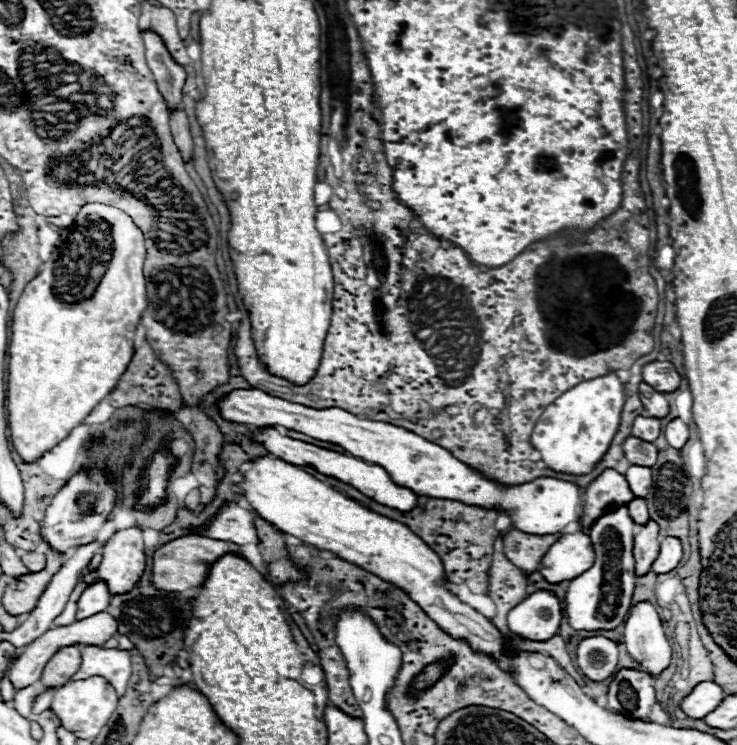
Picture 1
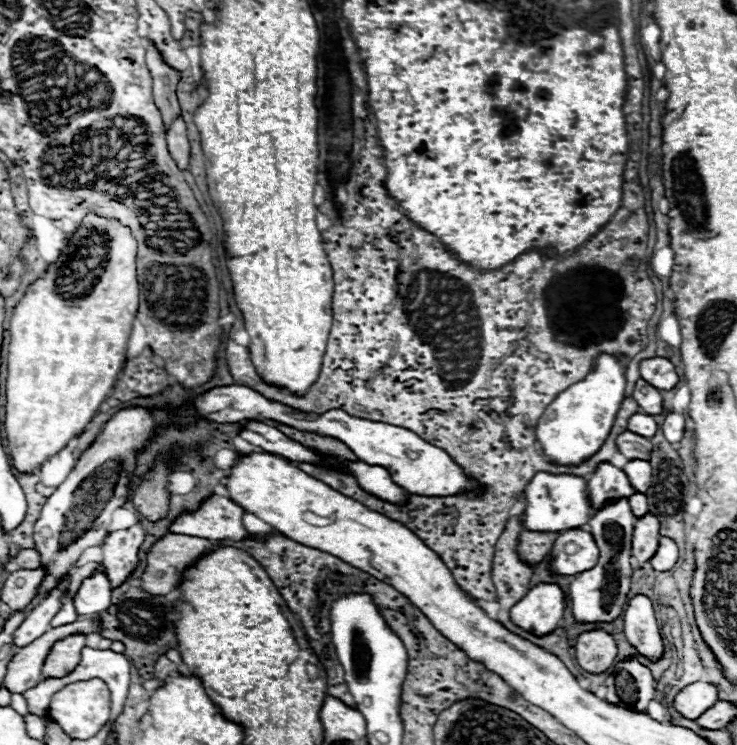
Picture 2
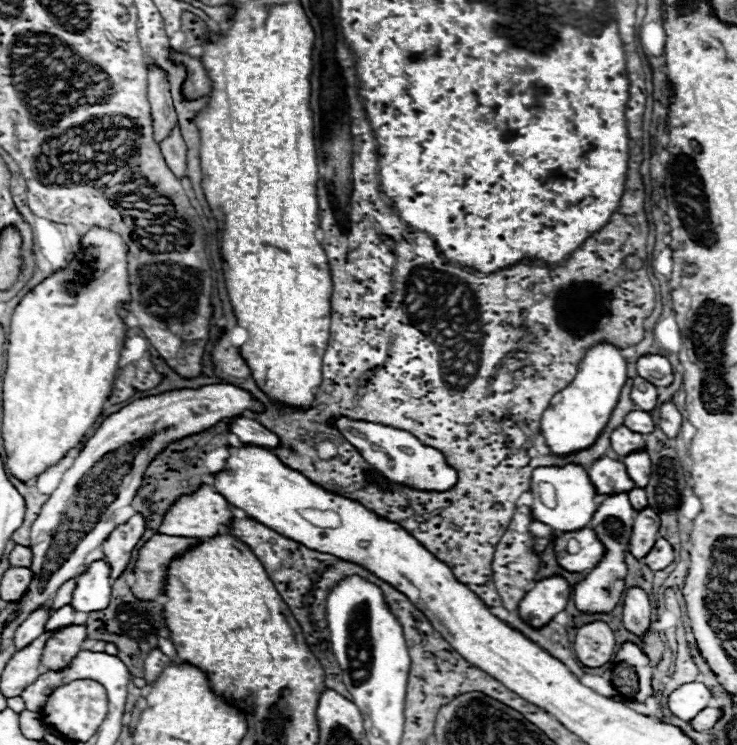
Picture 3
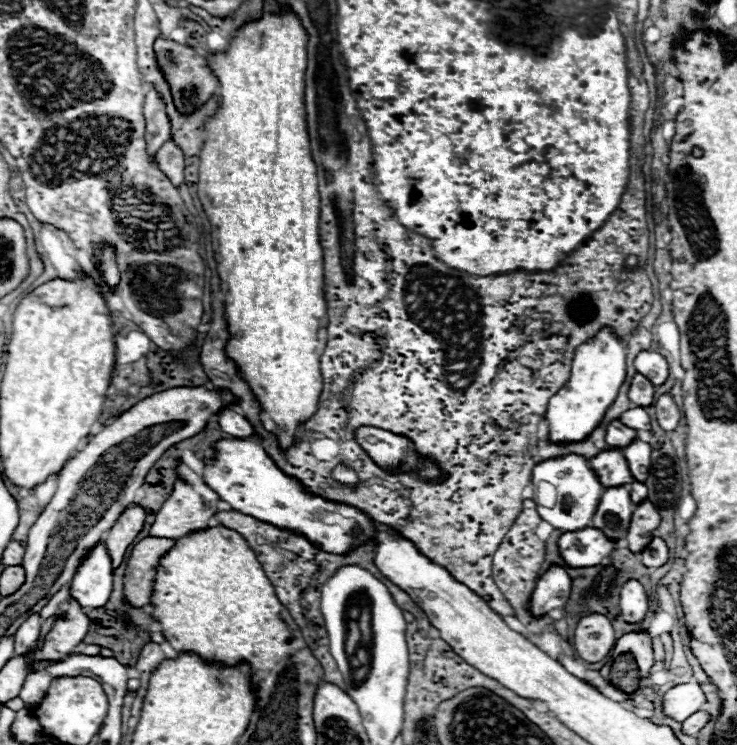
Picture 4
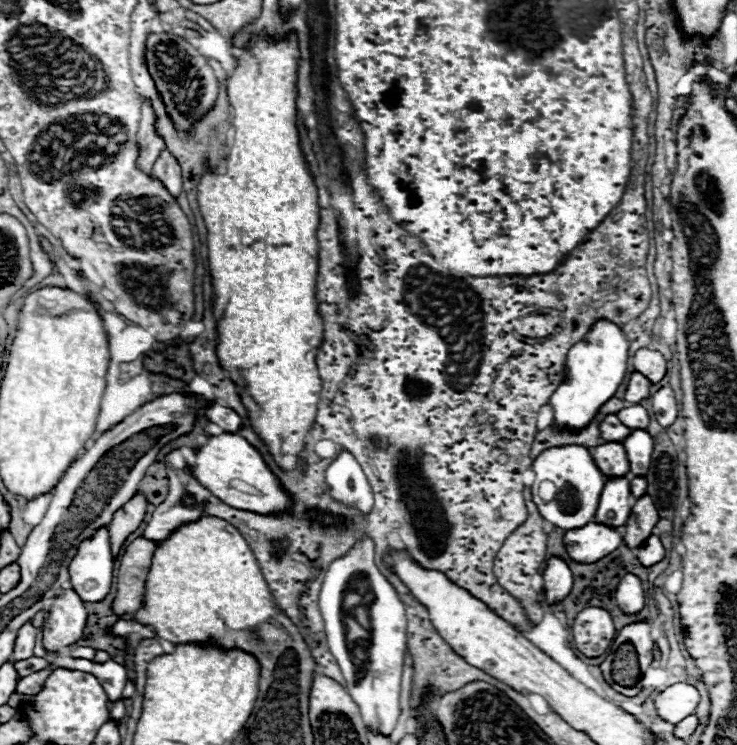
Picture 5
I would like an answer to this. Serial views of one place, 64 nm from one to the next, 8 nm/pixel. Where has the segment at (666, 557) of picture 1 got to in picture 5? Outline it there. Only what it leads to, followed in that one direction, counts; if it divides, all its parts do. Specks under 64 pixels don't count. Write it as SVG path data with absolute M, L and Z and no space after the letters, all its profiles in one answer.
M652 534L640 548L636 548L634 552L636 552L638 560L640 560L646 568L650 568L650 566L658 564L660 560L664 560L664 554L666 554L664 544L662 544L662 542L658 540L658 536L654 536L654 534Z

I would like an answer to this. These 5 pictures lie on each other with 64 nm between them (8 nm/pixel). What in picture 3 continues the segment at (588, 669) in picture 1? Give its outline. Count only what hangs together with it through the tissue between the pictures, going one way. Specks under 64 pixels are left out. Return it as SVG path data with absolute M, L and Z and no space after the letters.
M604 622L586 624L576 632L574 652L584 666L600 668L608 664L616 652L614 632Z

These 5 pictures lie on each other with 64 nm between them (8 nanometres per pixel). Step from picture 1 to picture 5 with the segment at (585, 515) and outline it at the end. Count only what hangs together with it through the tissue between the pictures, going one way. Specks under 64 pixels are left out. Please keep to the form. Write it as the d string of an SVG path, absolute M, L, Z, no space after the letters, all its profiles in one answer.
M604 442L594 450L594 462L598 468L602 468L602 474L606 478L610 476L626 476L630 472L626 450L622 442Z

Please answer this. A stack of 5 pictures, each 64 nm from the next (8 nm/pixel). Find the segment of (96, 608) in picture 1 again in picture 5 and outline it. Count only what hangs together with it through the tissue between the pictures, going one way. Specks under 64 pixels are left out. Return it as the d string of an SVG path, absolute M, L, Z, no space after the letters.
M100 528L90 540L84 540L80 544L78 554L70 562L70 582L74 592L78 592L78 596L84 602L102 602L112 588L112 568L114 568L114 558L110 552L108 530Z

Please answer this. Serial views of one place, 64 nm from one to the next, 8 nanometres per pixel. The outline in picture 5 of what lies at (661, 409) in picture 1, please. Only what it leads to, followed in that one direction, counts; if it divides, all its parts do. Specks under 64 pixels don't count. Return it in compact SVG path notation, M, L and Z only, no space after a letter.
M634 372L626 388L626 400L632 404L640 404L648 396L650 396L650 380L640 372Z

